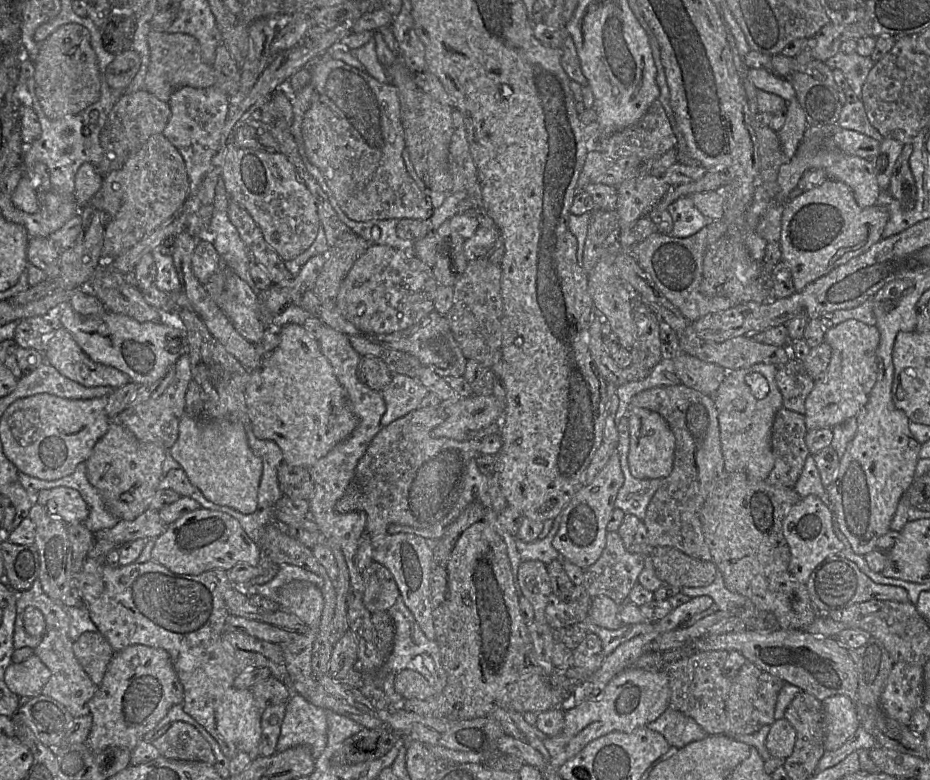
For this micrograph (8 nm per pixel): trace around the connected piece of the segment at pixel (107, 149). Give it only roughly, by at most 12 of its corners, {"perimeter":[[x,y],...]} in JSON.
{"perimeter":[[141,90],[123,93],[100,133],[98,172],[121,169],[171,116]]}

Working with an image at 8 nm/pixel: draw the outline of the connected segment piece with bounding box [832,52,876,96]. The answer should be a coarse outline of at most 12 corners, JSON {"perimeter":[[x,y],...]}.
{"perimeter":[[840,52],[833,67],[840,69],[858,96],[871,69],[871,56]]}

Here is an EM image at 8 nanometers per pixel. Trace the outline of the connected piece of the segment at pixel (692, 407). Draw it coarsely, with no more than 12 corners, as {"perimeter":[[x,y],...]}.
{"perimeter":[[638,393],[676,440],[644,520],[651,546],[713,562],[700,512],[726,473],[714,397]]}

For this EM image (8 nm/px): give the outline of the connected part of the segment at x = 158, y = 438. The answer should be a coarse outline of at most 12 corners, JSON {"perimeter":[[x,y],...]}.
{"perimeter":[[186,352],[157,398],[128,406],[112,421],[169,450],[178,438],[191,379]]}

